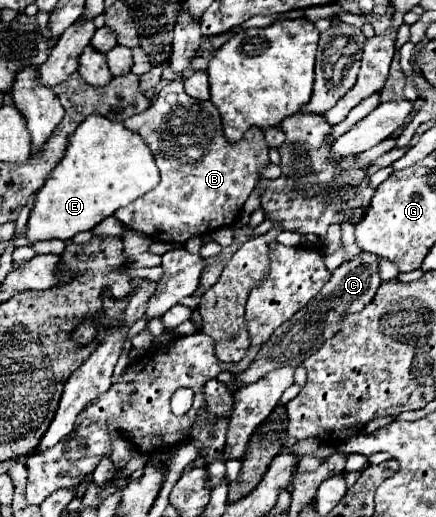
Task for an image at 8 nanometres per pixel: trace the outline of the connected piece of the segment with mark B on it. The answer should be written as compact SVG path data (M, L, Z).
M178 16L176 28L174 28L174 42L172 42L172 58L170 58L170 68L176 74L174 80L170 80L158 94L156 102L142 114L132 116L130 120L126 120L124 124L132 130L138 132L144 142L150 146L156 166L160 170L160 184L146 192L144 196L140 196L138 200L134 200L132 204L128 204L126 208L120 208L118 212L114 212L114 216L130 230L138 230L146 236L150 236L152 240L158 242L174 242L174 244L184 244L188 238L196 236L196 234L210 234L216 228L224 228L224 226L232 226L240 212L242 206L246 202L246 198L252 194L256 182L260 180L258 170L260 166L268 164L268 144L262 136L262 130L252 126L238 142L228 142L224 132L222 132L222 124L220 124L220 114L214 108L212 102L202 102L202 100L194 100L192 96L188 96L184 92L184 70L190 66L196 50L202 44L202 32L200 32L200 24L194 24L194 20L190 20L190 16Z

